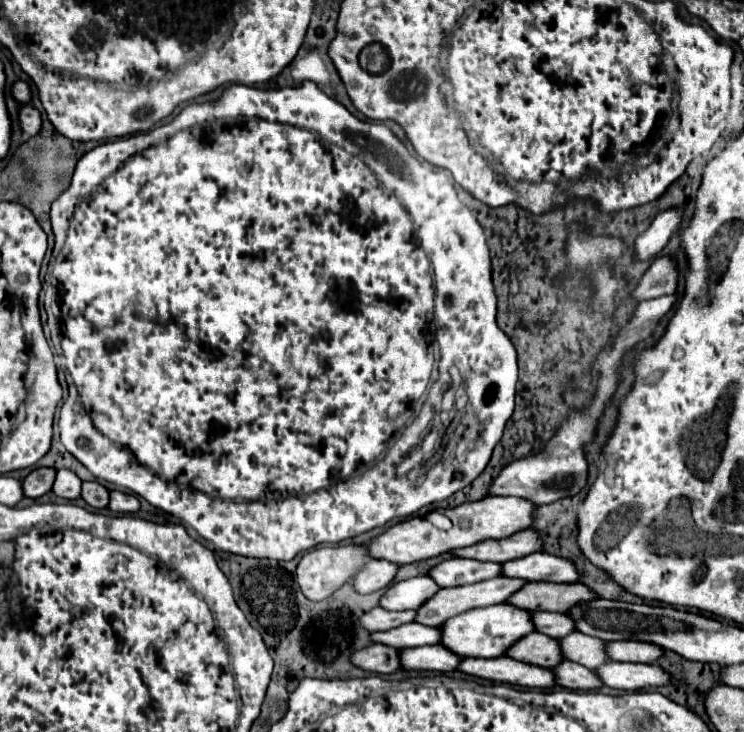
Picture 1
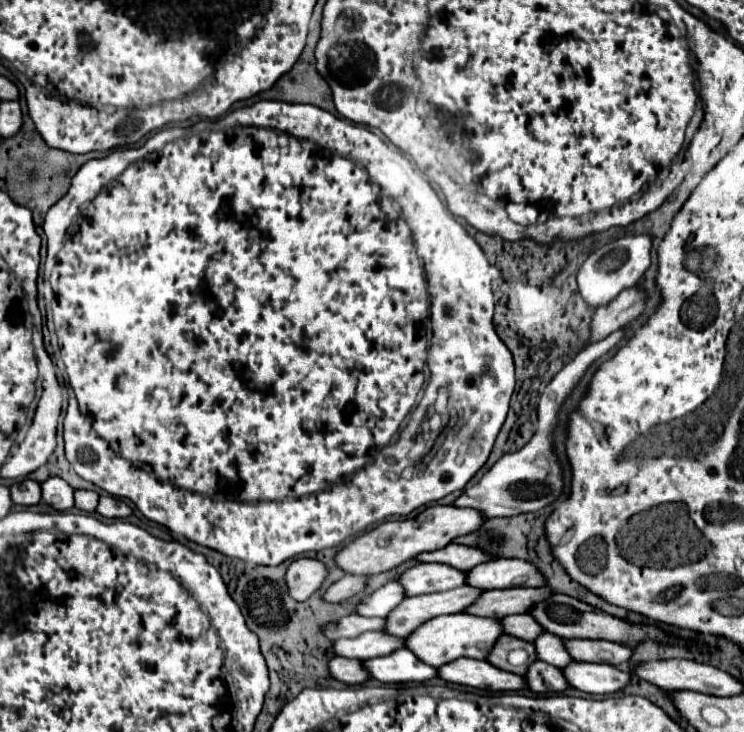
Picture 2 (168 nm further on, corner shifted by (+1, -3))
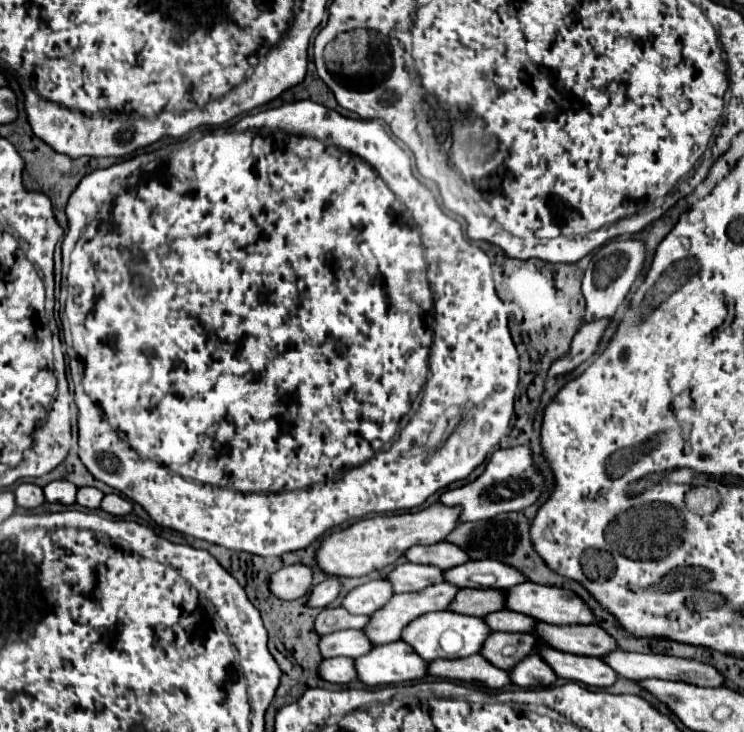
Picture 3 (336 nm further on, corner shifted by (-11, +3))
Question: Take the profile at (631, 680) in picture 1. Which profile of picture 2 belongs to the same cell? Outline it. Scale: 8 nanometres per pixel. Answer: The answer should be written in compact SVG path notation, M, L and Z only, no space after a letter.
M574 661L562 669L562 675L566 675L568 685L592 695L614 693L618 689L624 689L630 681L628 671L622 671L614 665L604 665L604 663L576 663Z

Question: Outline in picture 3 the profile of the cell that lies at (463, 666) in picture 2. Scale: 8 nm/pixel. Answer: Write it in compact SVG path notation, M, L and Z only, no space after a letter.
M482 655L432 661L428 665L428 675L442 677L442 679L458 679L466 683L480 683L486 685L488 689L502 689L512 683L508 671L494 667Z

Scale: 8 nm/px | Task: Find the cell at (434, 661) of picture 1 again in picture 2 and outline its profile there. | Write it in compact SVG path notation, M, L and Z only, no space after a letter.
M400 649L382 657L362 661L368 675L380 683L424 683L436 677L436 669L414 657L412 651Z

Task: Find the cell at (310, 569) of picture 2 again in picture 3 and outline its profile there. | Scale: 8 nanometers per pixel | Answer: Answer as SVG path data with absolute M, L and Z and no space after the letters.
M296 563L276 571L272 575L270 585L276 597L280 599L300 599L308 595L308 591L312 589L312 577L314 577L312 567Z

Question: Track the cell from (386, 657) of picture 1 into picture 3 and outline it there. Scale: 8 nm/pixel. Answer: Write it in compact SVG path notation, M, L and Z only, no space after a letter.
M332 657L320 663L320 677L330 683L350 683L358 677L354 661L348 657Z

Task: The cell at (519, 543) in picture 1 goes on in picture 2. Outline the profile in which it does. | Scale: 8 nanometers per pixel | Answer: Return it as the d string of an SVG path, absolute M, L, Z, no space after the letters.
M450 543L446 549L436 549L432 553L420 553L420 555L416 555L416 559L418 561L432 561L432 563L452 565L458 571L470 571L476 563L488 561L490 557L486 557L480 549Z

